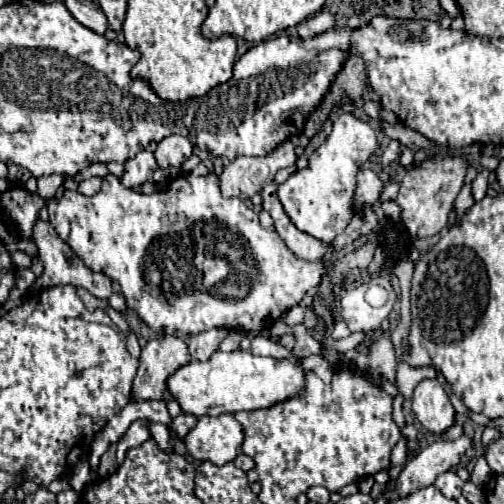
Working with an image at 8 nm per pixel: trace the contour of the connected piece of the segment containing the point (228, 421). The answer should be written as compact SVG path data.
M233 414L199 416L197 426L183 438L189 454L197 460L227 464L241 452L243 430Z

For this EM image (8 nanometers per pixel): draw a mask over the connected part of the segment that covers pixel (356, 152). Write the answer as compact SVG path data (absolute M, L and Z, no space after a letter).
M369 126L369 146L347 146L345 140L339 142L331 134L323 142L323 146L319 146L309 156L307 168L293 172L287 178L287 182L279 184L277 188L279 200L287 216L291 218L291 222L299 230L331 244L331 240L349 224L353 216L351 202L353 202L353 192L355 192L355 176L375 150L377 150L377 140L375 140L375 130L371 126Z

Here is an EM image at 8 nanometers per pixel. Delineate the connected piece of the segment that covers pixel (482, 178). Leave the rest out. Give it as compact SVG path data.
M481 170L481 174L473 180L473 196L475 196L475 200L481 200L485 196L485 192L487 192L487 176L489 176L489 172Z

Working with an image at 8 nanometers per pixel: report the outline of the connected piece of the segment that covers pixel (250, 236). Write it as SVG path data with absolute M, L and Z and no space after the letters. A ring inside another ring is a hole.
M211 172L205 176L181 174L179 178L169 180L163 190L155 190L153 194L125 188L117 176L107 174L95 196L81 196L65 190L63 198L49 200L47 208L49 224L57 230L59 238L71 246L85 266L117 280L125 296L127 310L135 312L137 318L157 334L189 338L211 328L239 330L247 334L255 334L259 330L265 332L289 308L297 306L305 294L315 296L325 274L323 260L305 262L303 258L297 258L297 254L281 242L281 236L275 230L265 230L259 224L259 216L247 208L243 200L223 198L219 194L219 178ZM171 232L177 236L171 238Z

